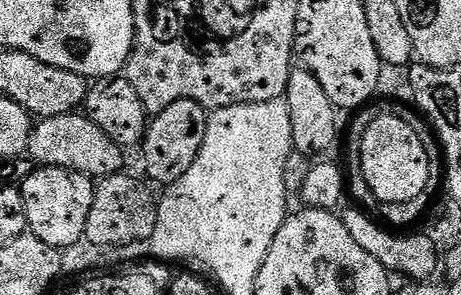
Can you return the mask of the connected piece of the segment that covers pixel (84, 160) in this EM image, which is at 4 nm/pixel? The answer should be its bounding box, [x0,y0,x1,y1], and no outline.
[28,114,125,178]

